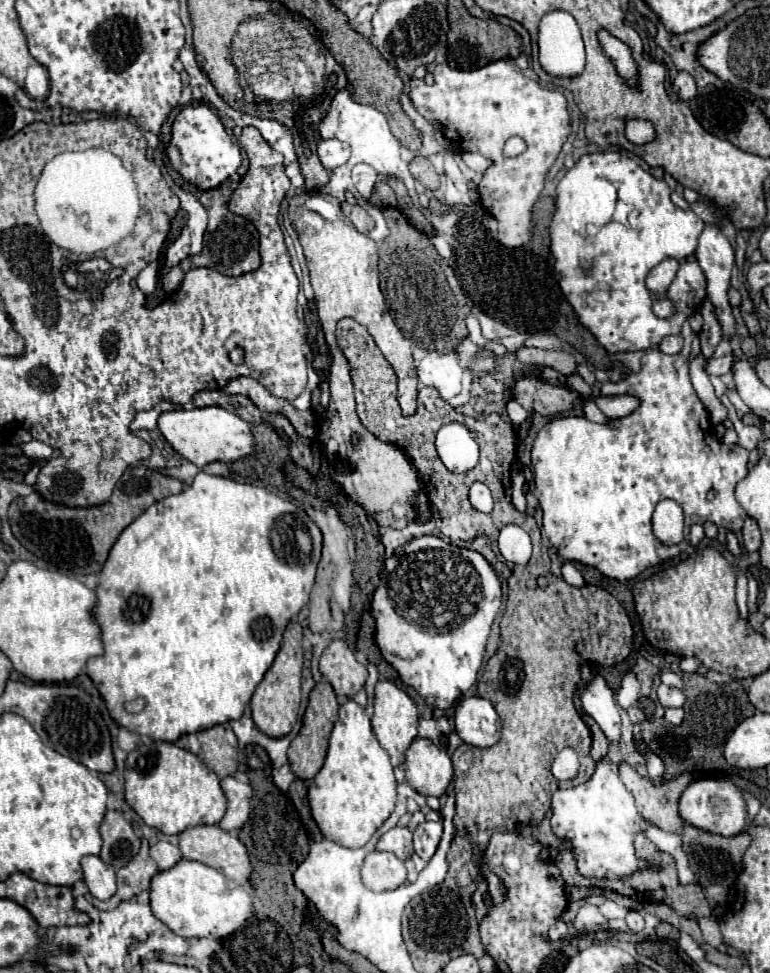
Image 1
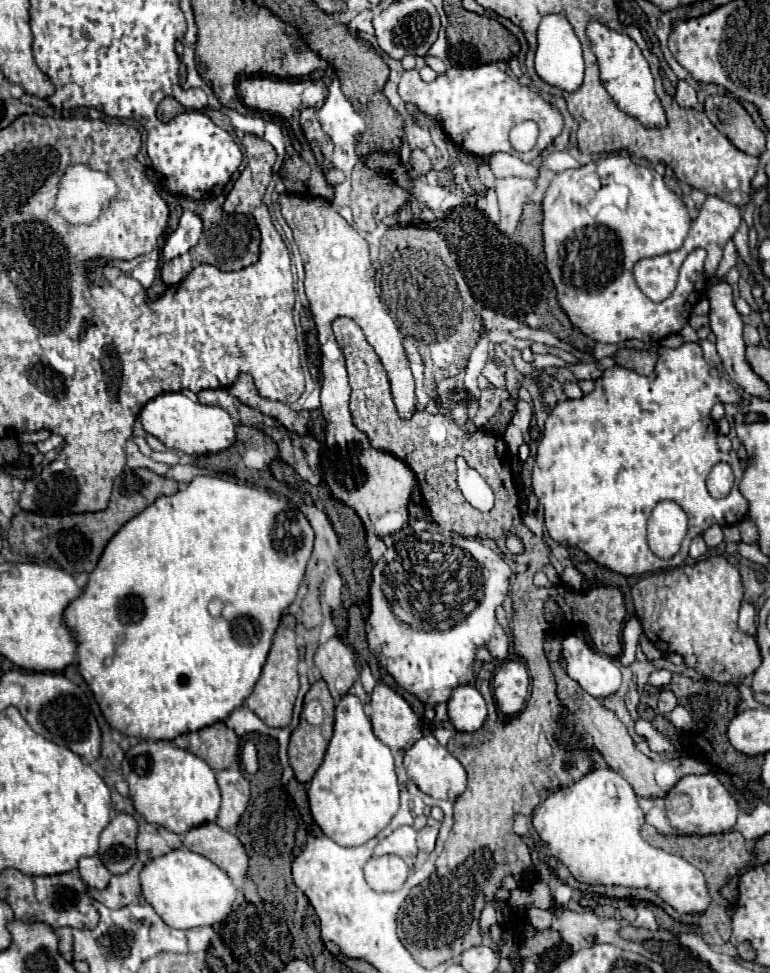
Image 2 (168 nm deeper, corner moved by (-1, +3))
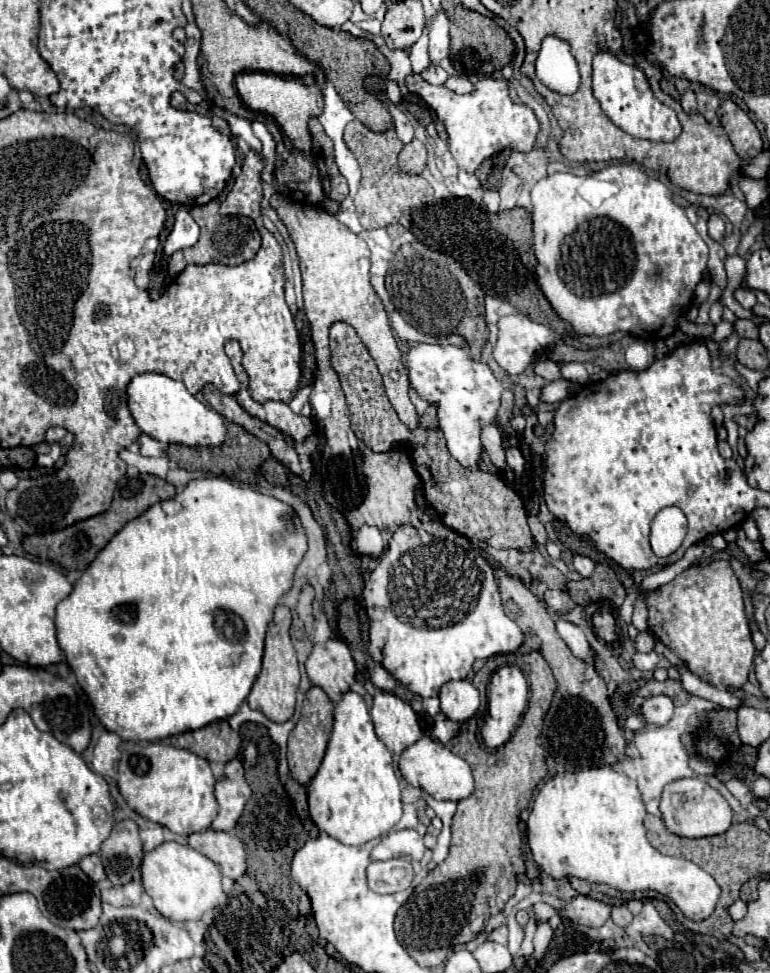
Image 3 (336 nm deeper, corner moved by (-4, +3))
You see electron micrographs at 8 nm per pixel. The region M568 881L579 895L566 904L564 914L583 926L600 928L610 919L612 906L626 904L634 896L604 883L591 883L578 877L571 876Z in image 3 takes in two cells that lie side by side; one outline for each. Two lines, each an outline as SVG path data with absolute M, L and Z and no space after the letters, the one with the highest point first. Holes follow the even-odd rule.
M569 877L569 884L577 893L597 899L611 906L626 904L634 895L618 891L617 889L604 883L591 883L578 877Z
M580 894L571 899L564 907L566 918L579 925L592 928L600 928L606 923L610 919L611 911L611 905Z

